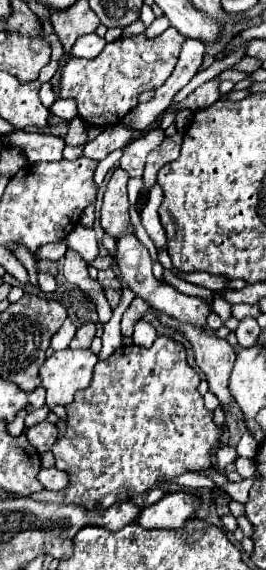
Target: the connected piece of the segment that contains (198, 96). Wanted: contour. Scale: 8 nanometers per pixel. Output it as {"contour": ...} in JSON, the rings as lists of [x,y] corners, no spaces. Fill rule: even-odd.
{"contour":[[[211,79],[211,81],[203,83],[201,87],[197,87],[197,89],[195,89],[187,99],[183,99],[181,103],[170,106],[162,114],[162,118],[177,108],[187,108],[191,109],[191,111],[197,111],[197,109],[201,109],[201,107],[207,109],[207,107],[213,105],[219,97],[221,97],[221,93],[219,93],[219,83],[217,83],[215,79]]]}

